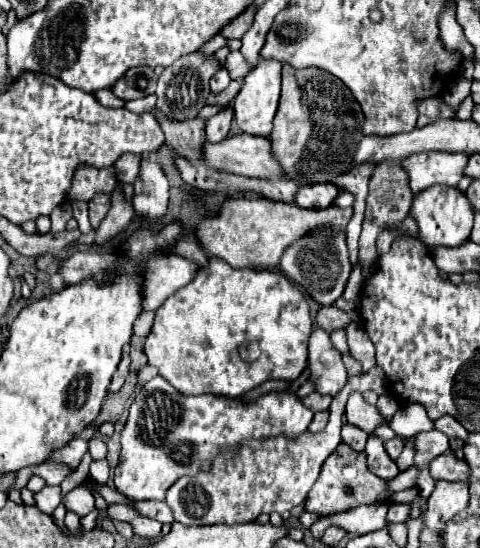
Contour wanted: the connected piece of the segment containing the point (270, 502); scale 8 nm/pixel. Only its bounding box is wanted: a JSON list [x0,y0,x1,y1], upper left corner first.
[166,367,386,525]

